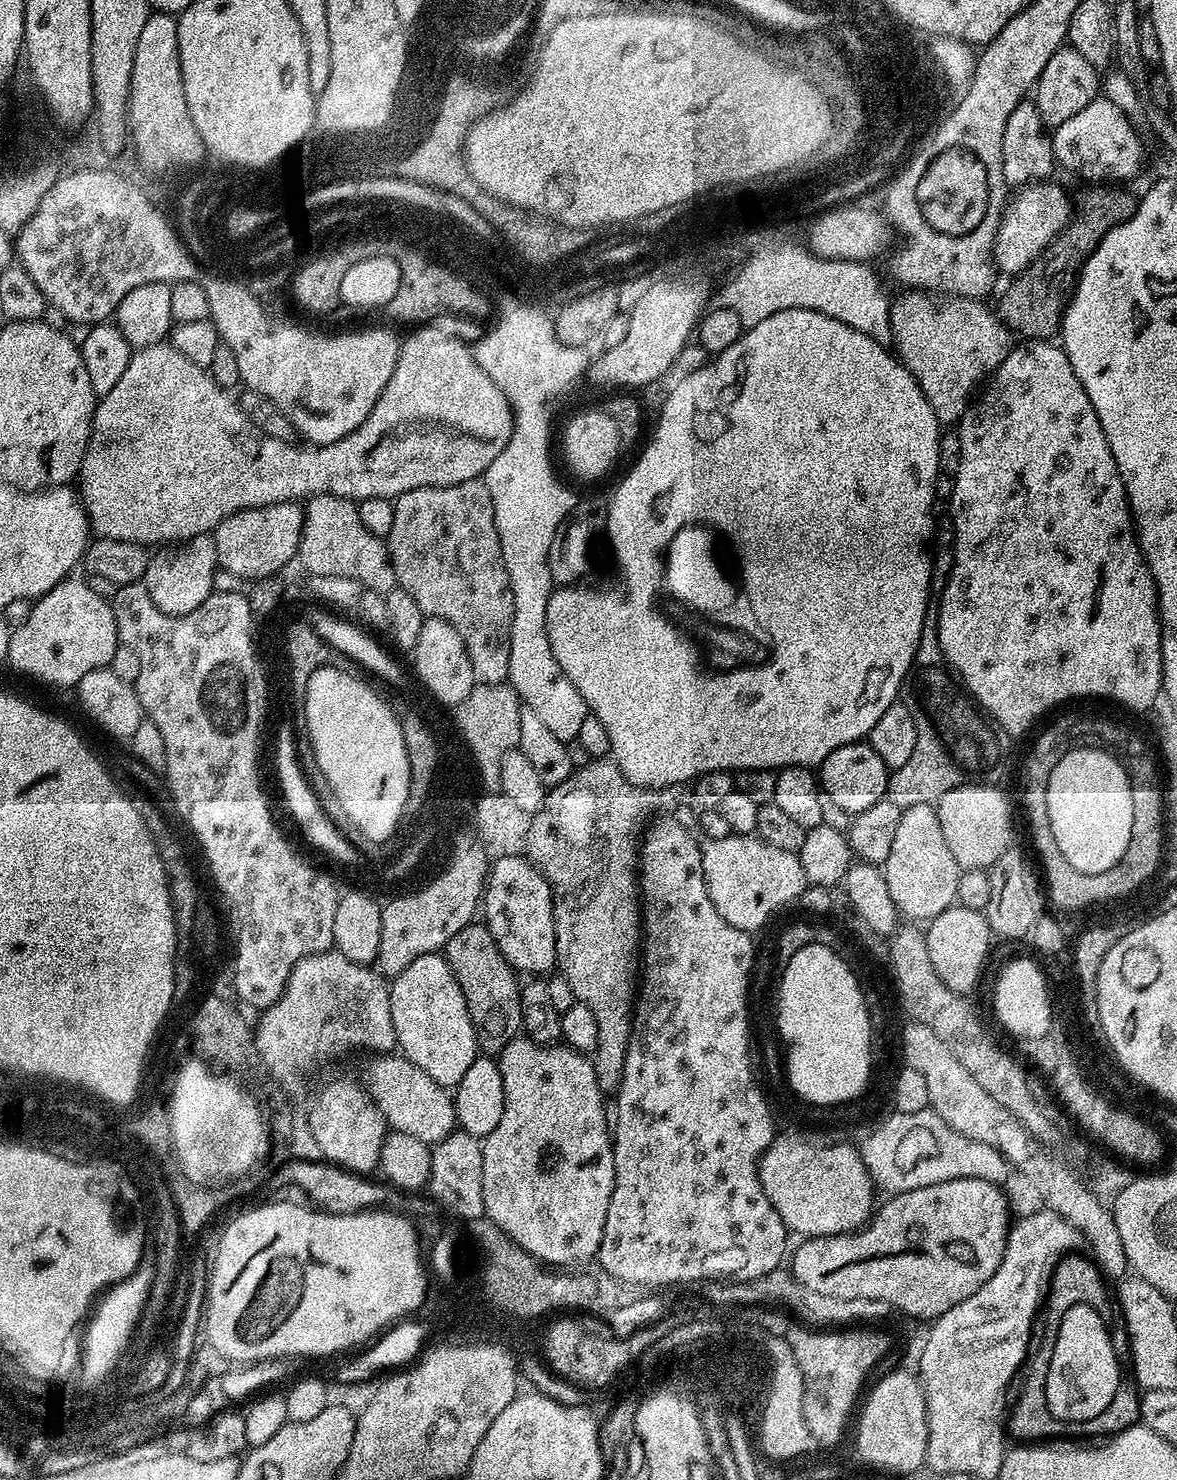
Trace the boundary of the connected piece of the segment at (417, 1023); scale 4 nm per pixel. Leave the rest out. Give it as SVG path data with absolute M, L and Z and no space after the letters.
M434 952L422 958L414 958L414 962L410 962L410 966L406 966L406 970L402 970L402 974L398 974L391 981L388 1001L396 1031L396 1042L403 1059L414 1062L414 1066L426 1070L426 1074L430 1074L430 1078L444 1088L455 1089L456 1085L462 1082L466 1070L470 1070L470 1066L478 1059L478 1049L474 1038L474 1026L466 1010L466 998L462 998L462 990L447 960L443 955Z

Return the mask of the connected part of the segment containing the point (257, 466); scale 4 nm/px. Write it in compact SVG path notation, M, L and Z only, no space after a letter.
M433 330L416 332L413 336L403 337L398 362L394 366L394 374L390 374L390 382L386 382L378 402L374 402L374 410L370 410L370 414L366 418L366 422L362 422L362 426L358 426L350 434L346 434L333 444L299 448L299 443L270 438L270 434L262 434L262 430L258 430L258 426L254 426L254 422L250 422L250 418L246 418L239 403L233 397L231 400L228 396L231 395L225 389L218 387L211 375L201 365L190 362L190 358L186 358L186 354L178 354L178 350L173 348L171 343L151 344L133 351L130 366L126 366L126 371L114 385L114 390L110 390L110 394L99 397L96 411L92 413L92 433L88 439L88 449L84 455L78 477L80 502L84 505L84 513L88 516L91 531L97 537L106 540L125 540L145 546L160 544L163 540L183 542L194 536L207 536L215 533L218 525L227 516L232 516L235 512L241 512L247 508L300 502L310 496L341 496L357 502L366 498L386 498L395 501L396 497L406 494L410 490L441 488L467 480L479 480L490 466L490 462L494 462L494 458L498 458L498 454L502 454L502 450L510 442L514 423L512 405L508 403L506 394L502 394L502 390L498 390L498 386L494 386L490 374L486 374L486 370L482 370L482 366L478 366L471 347L460 339L444 336Z

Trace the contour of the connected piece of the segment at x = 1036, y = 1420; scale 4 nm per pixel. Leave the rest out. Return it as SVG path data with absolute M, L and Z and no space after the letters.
M1124 1330L1112 1332L1112 1345L1116 1351L1116 1357L1120 1363L1120 1371L1124 1373L1120 1377L1120 1385L1110 1402L1106 1412L1098 1414L1098 1418L1090 1418L1082 1422L1065 1422L1056 1419L1056 1415L1044 1416L1044 1406L1046 1402L1046 1384L1040 1384L1036 1380L1036 1372L1032 1372L1032 1360L1040 1360L1041 1349L1045 1349L1044 1344L1048 1344L1048 1336L1040 1336L1040 1340L1035 1340L1033 1336L1028 1339L1028 1354L1024 1358L1022 1365L1022 1375L1020 1380L1020 1393L1016 1396L1016 1401L1011 1401L1010 1411L1006 1416L1006 1432L1012 1436L1016 1442L1044 1442L1047 1436L1076 1436L1083 1438L1088 1435L1106 1434L1115 1436L1117 1432L1125 1432L1127 1428L1133 1427L1140 1420L1140 1397L1141 1389L1136 1383L1136 1379L1131 1373L1132 1369L1132 1344L1128 1333Z

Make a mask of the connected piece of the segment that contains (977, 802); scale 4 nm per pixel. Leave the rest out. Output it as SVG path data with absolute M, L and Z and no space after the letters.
M963 784L954 790L950 790L945 796L941 796L935 805L938 814L938 822L942 826L942 834L946 834L946 846L950 846L950 854L954 854L954 862L958 862L958 866L963 870L965 868L982 868L991 869L993 864L998 862L998 858L1002 858L1002 854L1006 854L1008 848L1013 847L1012 840L1012 808L1008 805L1008 796L1003 792L1003 787L993 786L990 784Z

